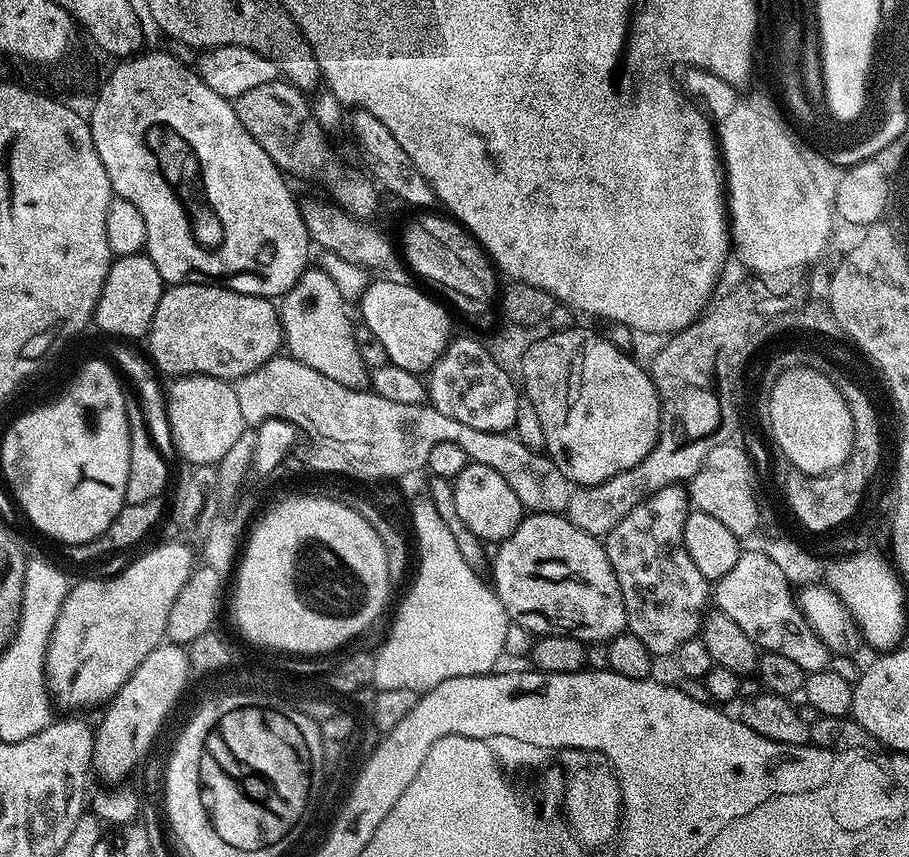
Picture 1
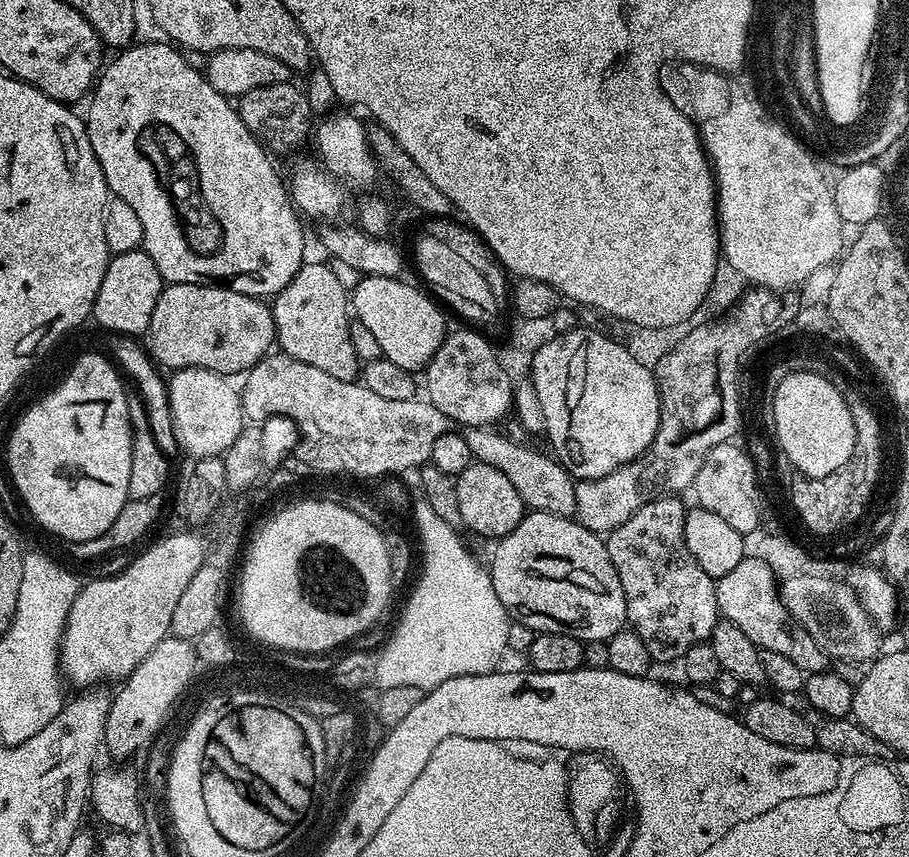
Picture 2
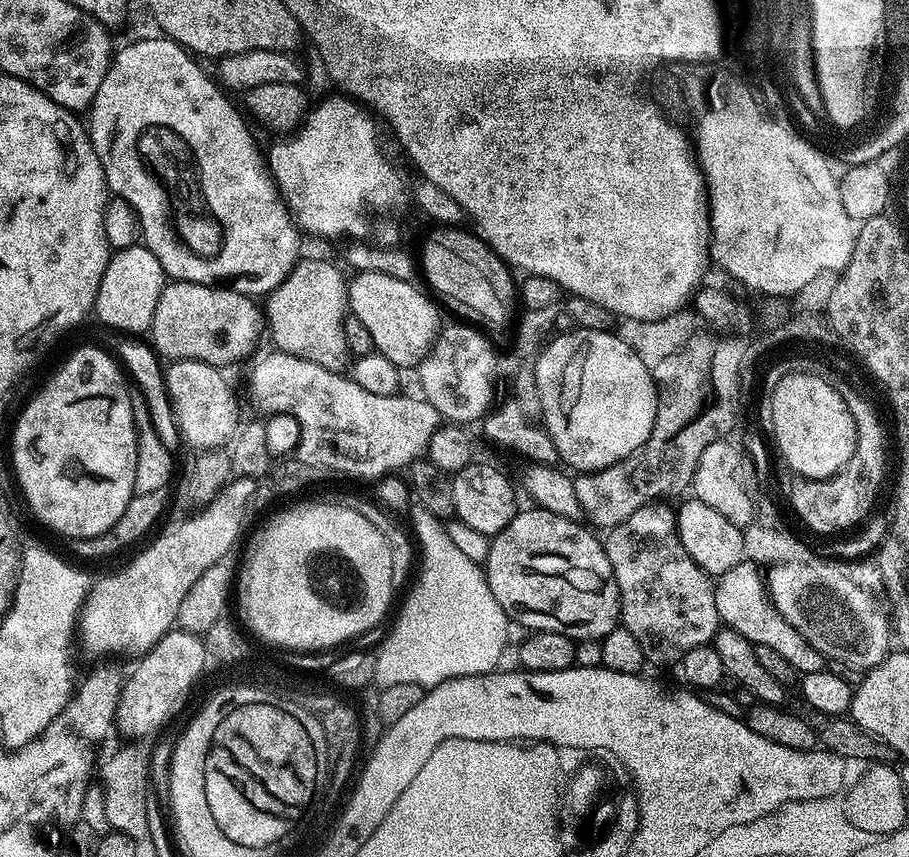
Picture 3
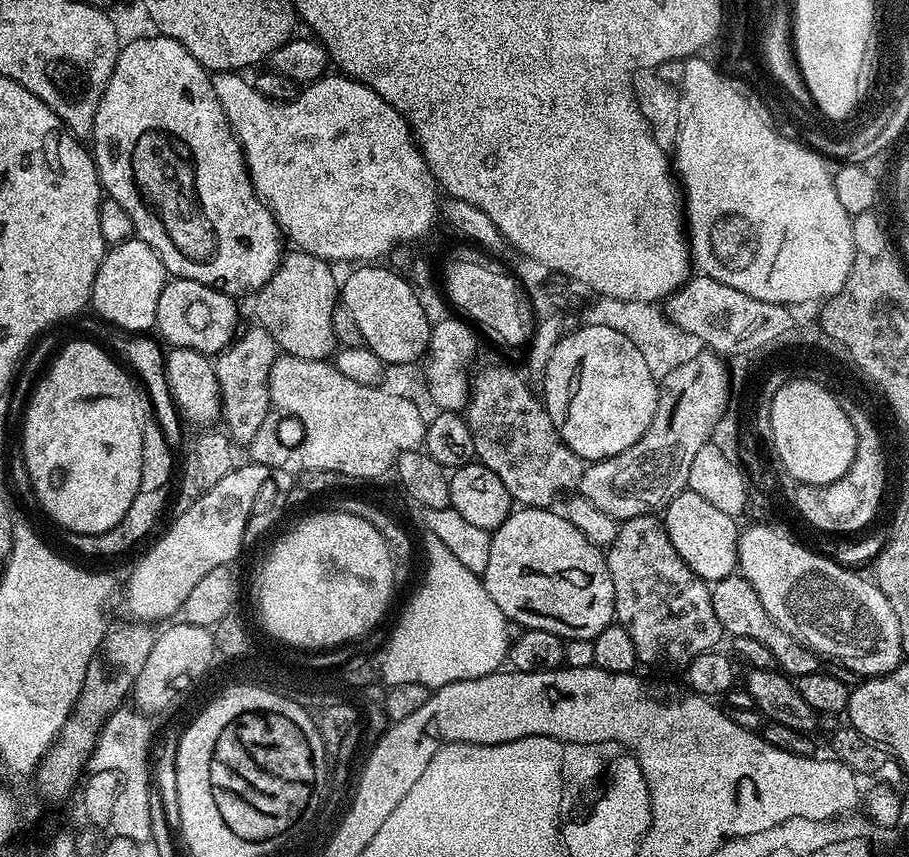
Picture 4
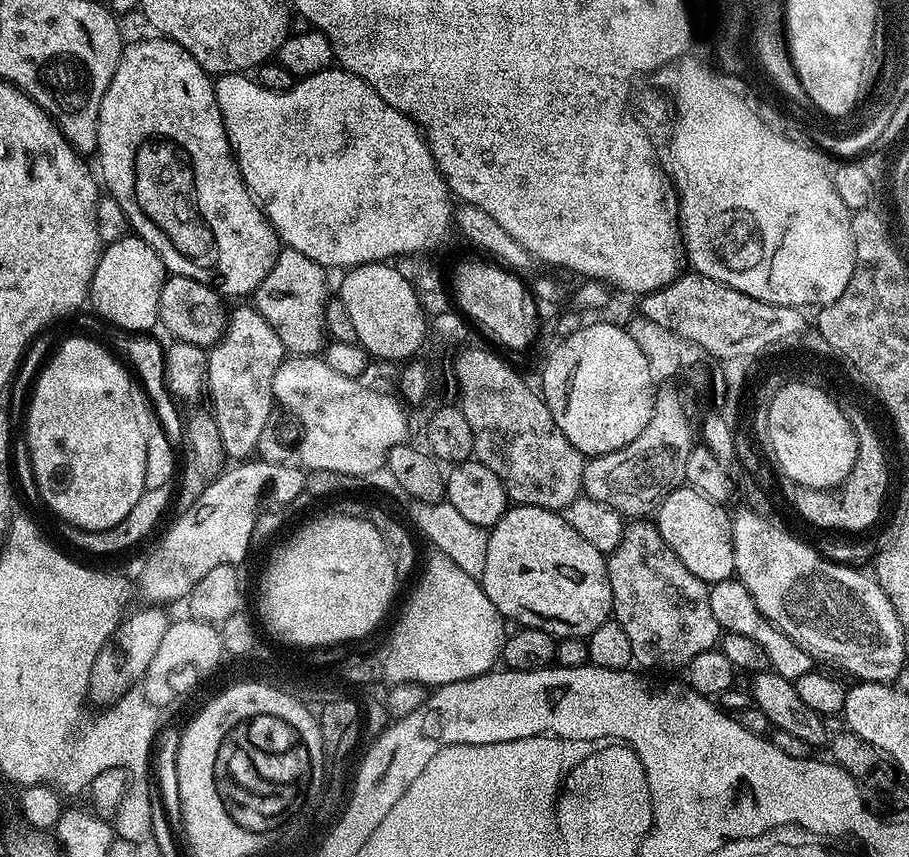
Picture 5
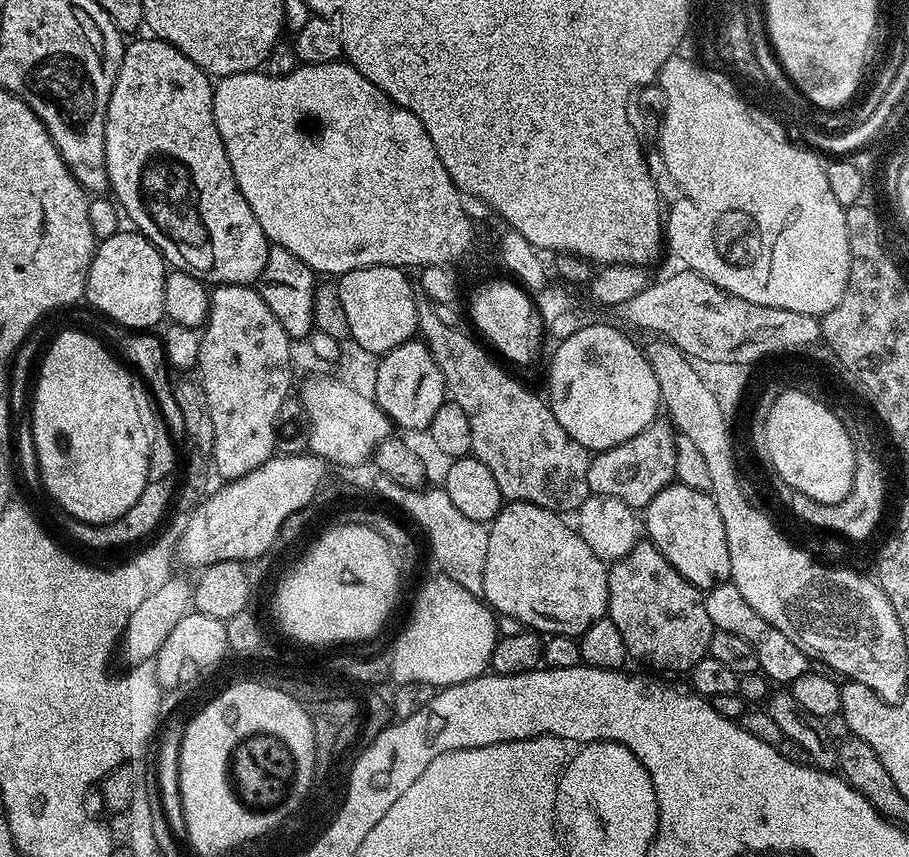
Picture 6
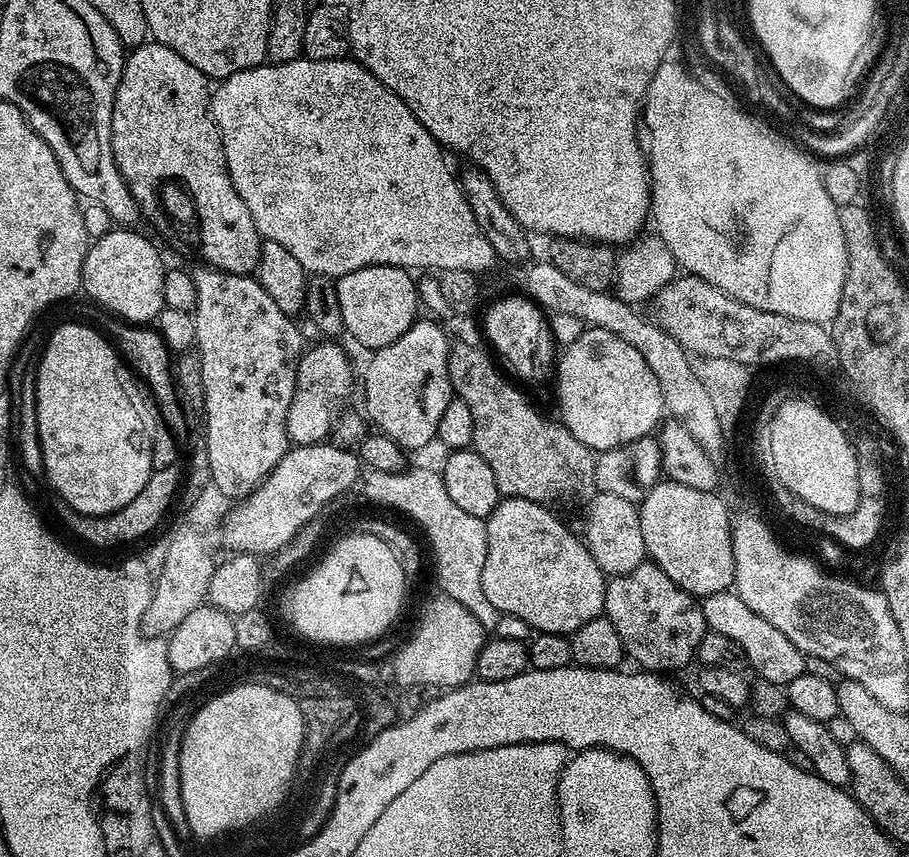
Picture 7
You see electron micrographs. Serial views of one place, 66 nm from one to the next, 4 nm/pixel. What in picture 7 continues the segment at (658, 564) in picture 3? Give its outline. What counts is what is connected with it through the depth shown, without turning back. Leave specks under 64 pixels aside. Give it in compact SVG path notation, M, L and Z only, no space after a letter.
M651 562L639 564L637 568L630 570L630 574L613 576L605 583L604 614L614 624L627 657L638 662L637 665L643 671L657 674L668 674L670 670L678 670L688 662L690 664L695 659L698 643L708 631L703 605L697 597L682 590L676 583L670 582L666 570Z

